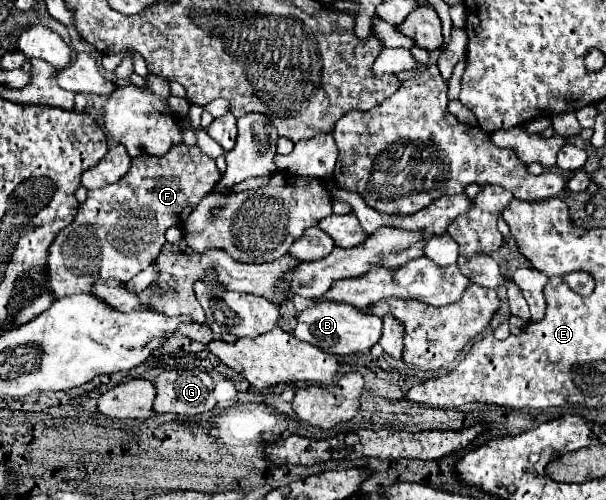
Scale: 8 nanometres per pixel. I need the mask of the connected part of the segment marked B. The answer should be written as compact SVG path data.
M329 301L311 305L297 317L297 321L299 323L293 335L331 355L351 355L351 353L369 351L379 341L383 329L383 321L379 317L367 315L345 303L329 303Z

